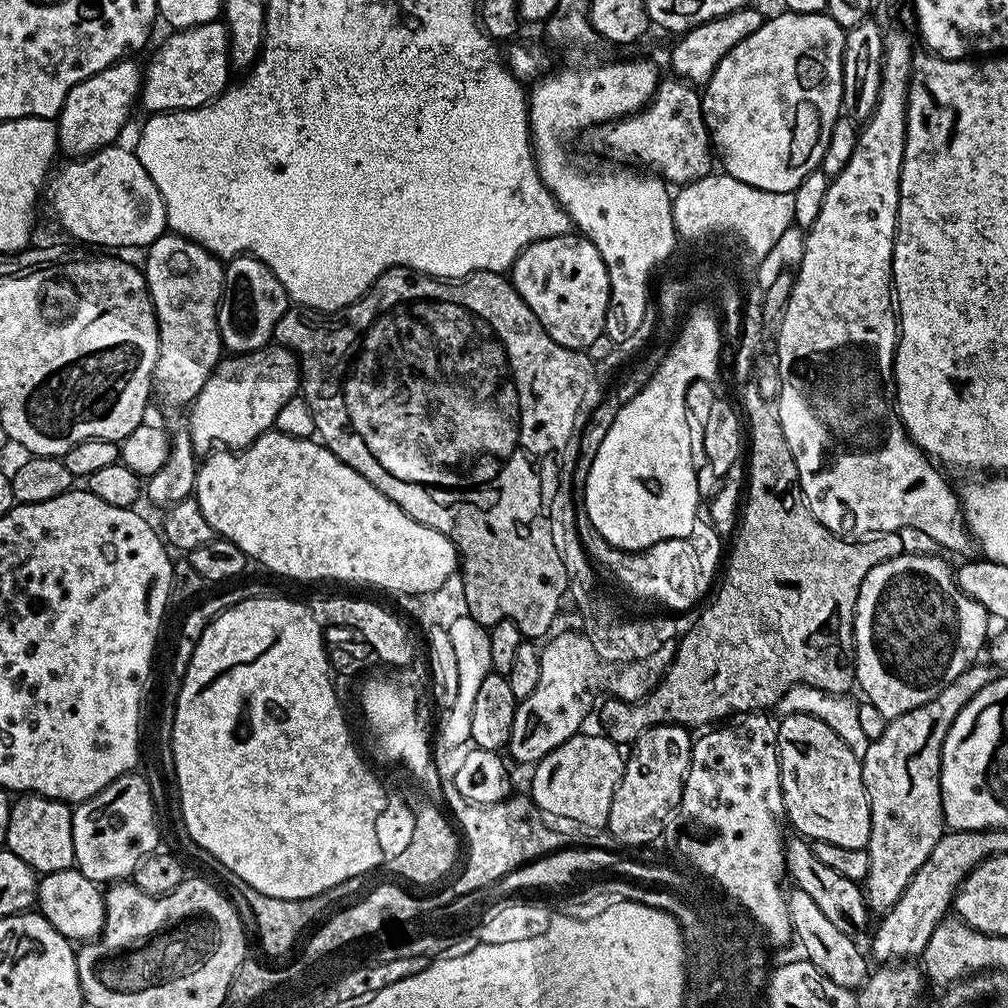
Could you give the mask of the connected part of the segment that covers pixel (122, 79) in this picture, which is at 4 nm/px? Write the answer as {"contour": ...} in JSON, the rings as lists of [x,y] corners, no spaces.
{"contour":[[[132,58],[119,60],[112,64],[106,70],[78,82],[66,94],[66,102],[62,106],[59,116],[55,117],[56,121],[56,143],[61,153],[65,152],[68,158],[83,158],[91,156],[93,152],[100,148],[106,148],[117,143],[120,131],[128,124],[128,115],[132,112],[132,107],[138,104],[142,96],[142,68],[136,65]]]}

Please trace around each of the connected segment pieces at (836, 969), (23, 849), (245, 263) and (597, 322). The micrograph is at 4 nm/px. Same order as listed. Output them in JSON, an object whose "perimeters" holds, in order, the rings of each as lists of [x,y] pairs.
{"perimeters":[[[[793,887],[787,893],[787,898],[794,936],[797,941],[804,943],[803,955],[806,959],[818,970],[822,970],[822,974],[826,974],[830,982],[838,982],[838,986],[853,990],[863,988],[870,975],[869,957],[860,953],[859,946],[852,941],[853,937],[838,930],[838,926],[834,926],[834,922],[830,922],[830,918],[826,918],[826,914],[818,910],[817,904],[810,899],[810,894],[806,894],[801,888]]],[[[24,794],[13,799],[10,810],[10,830],[7,851],[18,854],[38,874],[61,872],[75,865],[72,808],[61,800]]],[[[237,254],[227,261],[224,270],[224,294],[220,297],[218,326],[221,345],[229,353],[257,352],[273,339],[278,318],[289,311],[288,292],[278,278],[258,258]]],[[[555,236],[528,244],[513,262],[510,279],[550,338],[564,348],[587,350],[594,338],[604,334],[608,271],[599,250],[583,236]]]]}

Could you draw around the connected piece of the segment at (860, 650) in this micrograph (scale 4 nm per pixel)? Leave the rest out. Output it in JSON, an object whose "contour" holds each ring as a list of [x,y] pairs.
{"contour":[[[907,553],[903,556],[895,556],[889,560],[882,561],[878,566],[874,566],[874,570],[870,570],[866,574],[866,578],[860,587],[858,594],[858,602],[856,603],[856,617],[854,618],[854,630],[852,637],[856,639],[856,650],[854,653],[854,663],[856,665],[856,684],[865,692],[867,703],[878,708],[879,714],[884,716],[885,721],[898,718],[902,714],[906,714],[910,710],[918,710],[918,706],[926,706],[926,702],[930,702],[942,690],[946,690],[946,686],[950,686],[950,682],[954,682],[954,678],[958,678],[958,674],[962,674],[967,668],[977,663],[976,656],[985,651],[986,641],[989,639],[988,623],[990,617],[988,611],[978,602],[974,602],[974,598],[970,598],[964,593],[959,586],[956,585],[956,573],[953,565],[948,565],[943,560],[943,555],[920,555],[918,553]]]}

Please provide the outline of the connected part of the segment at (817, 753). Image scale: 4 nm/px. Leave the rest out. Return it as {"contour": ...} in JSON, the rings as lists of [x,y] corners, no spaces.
{"contour":[[[794,713],[779,721],[776,729],[776,752],[780,756],[780,781],[787,823],[791,827],[793,824],[796,827],[793,829],[809,841],[821,840],[834,846],[867,849],[872,829],[872,811],[864,789],[861,757],[856,756],[826,722],[804,713]]]}

